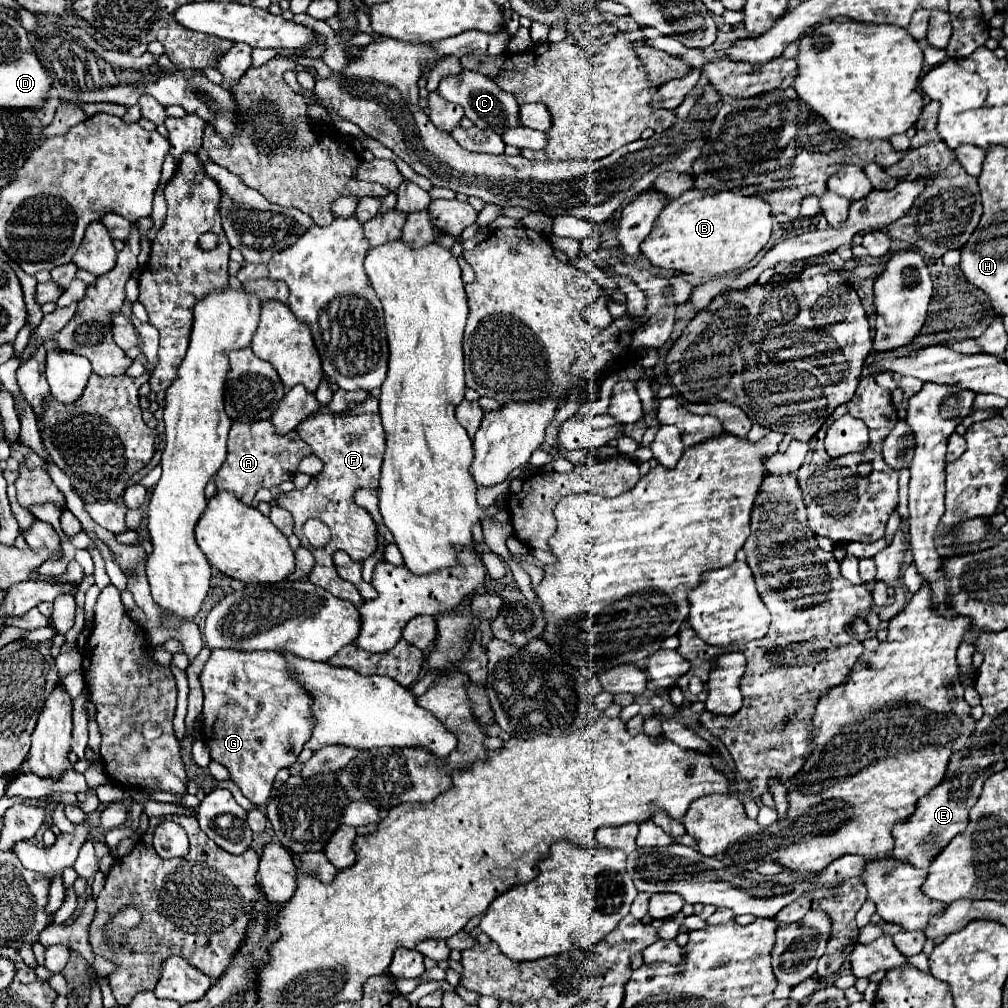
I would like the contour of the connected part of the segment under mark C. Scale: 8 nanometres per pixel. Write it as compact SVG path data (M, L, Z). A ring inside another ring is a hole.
M462 69L458 75L444 75L438 87L438 93L442 99L460 105L464 109L464 115L478 125L480 129L492 129L498 135L510 127L518 127L518 109L520 105L516 103L514 95L508 91L502 91L490 77L482 73L474 73L470 69Z

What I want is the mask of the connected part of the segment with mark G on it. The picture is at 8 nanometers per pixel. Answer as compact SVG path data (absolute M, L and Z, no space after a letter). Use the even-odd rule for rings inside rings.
M214 649L212 655L210 655L210 659L208 659L208 663L206 663L206 667L204 667L202 673L200 673L200 685L202 685L202 693L204 693L204 709L202 709L202 727L200 727L200 729L202 729L202 741L206 743L206 747L208 747L208 751L210 751L210 757L212 757L214 761L222 763L222 765L228 769L230 779L240 787L240 791L242 791L258 809L264 809L266 803L268 803L268 797L270 797L270 791L272 791L272 783L274 783L276 773L278 773L282 767L290 767L290 765L298 759L298 755L300 755L304 743L306 743L306 741L310 739L310 735L312 735L312 729L314 729L314 717L312 717L312 713L310 713L312 703L314 703L312 695L304 689L302 683L298 683L296 679L292 679L292 671L288 669L284 655L280 655L278 651L238 653L238 651L230 651L230 649Z

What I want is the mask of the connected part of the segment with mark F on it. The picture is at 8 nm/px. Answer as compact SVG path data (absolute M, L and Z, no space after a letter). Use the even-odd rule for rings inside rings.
M312 415L304 419L296 427L298 435L312 447L312 453L319 457L324 465L322 473L312 477L312 481L304 489L294 489L290 493L284 493L278 487L272 487L272 495L278 501L280 507L292 513L294 517L294 535L300 539L302 547L312 551L316 565L312 573L308 575L308 581L330 591L334 597L348 599L354 603L354 607L362 607L364 599L356 591L352 583L342 579L336 571L336 565L332 561L332 553L342 549L346 551L352 559L368 559L378 543L376 543L376 525L370 517L370 513L354 503L354 491L356 489L378 489L378 479L380 479L380 467L384 461L384 451L386 451L386 435L380 423L380 415L346 415L346 417L334 417L334 415ZM316 517L322 519L330 531L332 531L332 541L324 549L312 549L310 543L306 541L302 533L302 525L306 519Z

